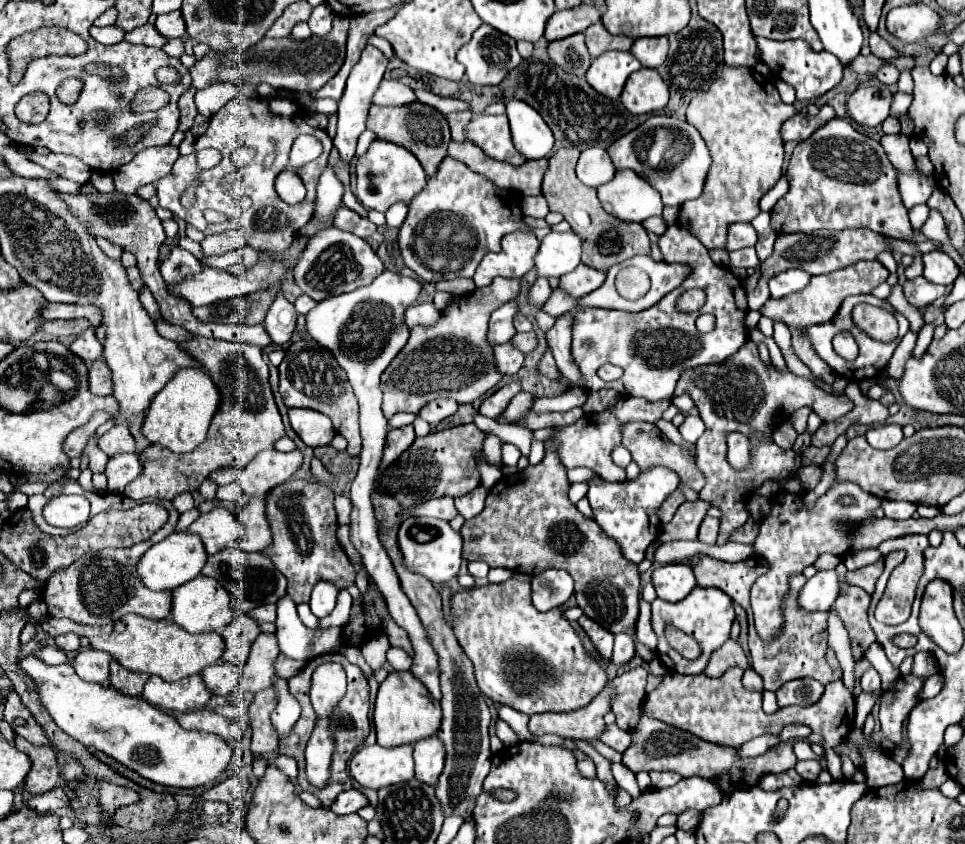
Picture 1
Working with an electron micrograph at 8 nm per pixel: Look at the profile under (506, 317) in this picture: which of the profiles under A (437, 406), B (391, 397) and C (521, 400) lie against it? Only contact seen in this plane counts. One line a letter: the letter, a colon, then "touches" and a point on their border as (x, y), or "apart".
A: apart
B: touches (489, 320)
C: apart

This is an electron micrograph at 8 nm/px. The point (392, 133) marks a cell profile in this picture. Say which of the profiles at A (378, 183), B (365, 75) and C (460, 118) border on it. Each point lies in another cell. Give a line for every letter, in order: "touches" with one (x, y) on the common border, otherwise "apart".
A: touches (409, 151)
B: touches (367, 116)
C: touches (448, 126)

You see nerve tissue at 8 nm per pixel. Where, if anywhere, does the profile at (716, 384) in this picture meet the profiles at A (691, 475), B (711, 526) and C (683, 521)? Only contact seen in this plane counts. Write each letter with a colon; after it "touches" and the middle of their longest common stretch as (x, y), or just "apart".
A: touches (702, 472)
B: touches (718, 531)
C: touches (705, 500)

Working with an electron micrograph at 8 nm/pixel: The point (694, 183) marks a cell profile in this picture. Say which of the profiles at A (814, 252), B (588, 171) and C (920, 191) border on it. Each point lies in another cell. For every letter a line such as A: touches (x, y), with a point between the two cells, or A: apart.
A: apart
B: touches (611, 160)
C: apart

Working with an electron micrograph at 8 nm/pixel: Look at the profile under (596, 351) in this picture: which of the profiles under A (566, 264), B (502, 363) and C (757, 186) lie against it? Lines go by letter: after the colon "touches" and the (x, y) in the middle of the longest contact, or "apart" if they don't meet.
A: apart
B: apart
C: touches (701, 242)

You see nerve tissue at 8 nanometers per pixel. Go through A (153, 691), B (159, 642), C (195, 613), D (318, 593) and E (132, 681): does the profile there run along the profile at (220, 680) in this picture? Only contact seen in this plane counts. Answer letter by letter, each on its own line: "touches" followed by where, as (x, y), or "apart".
A: touches (205, 685)
B: touches (208, 665)
C: apart
D: apart
E: apart

